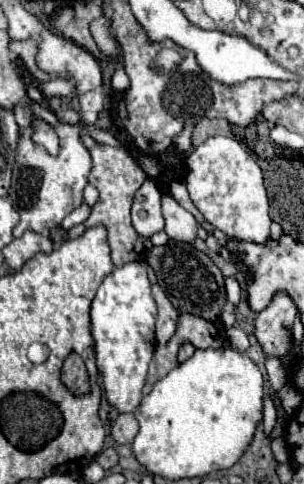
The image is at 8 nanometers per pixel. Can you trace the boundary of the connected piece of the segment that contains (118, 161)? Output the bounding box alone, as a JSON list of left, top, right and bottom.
[68,144,146,266]

